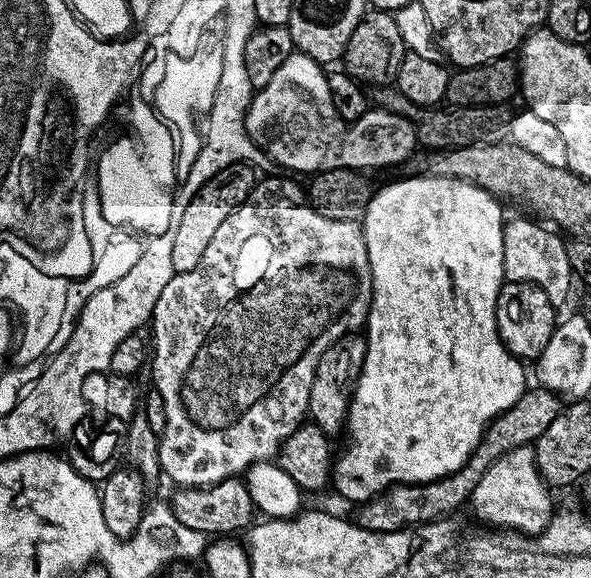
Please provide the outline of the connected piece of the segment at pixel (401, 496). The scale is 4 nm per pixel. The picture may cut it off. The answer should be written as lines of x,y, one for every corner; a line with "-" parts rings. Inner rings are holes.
541,386
531,387
510,409
503,412
497,420
491,423
490,427
486,429
486,435
478,444
478,448
470,455
468,462
464,462
464,466
460,466
460,470
456,470
451,476
446,476
442,480
433,480
424,485
396,484
393,488
387,488
382,495
365,501
359,507
362,509
359,510
358,517
356,517
358,527
369,532
395,532
396,530
413,528
416,524
431,524
433,520
453,517
455,515
453,512
461,504
465,505
469,501
470,495
476,490
476,486
480,486
480,478
492,466
492,462
496,462
498,458
504,458
504,454
508,454
520,446
533,445
540,438
540,434
544,434
544,430
548,430
548,426
552,426
552,418
556,418
563,407
563,401
557,395
546,391

